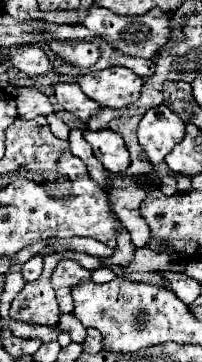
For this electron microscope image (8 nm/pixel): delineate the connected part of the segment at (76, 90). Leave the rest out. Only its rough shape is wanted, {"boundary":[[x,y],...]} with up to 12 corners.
{"boundary":[[55,84],[55,98],[85,126],[103,108],[77,84]]}

